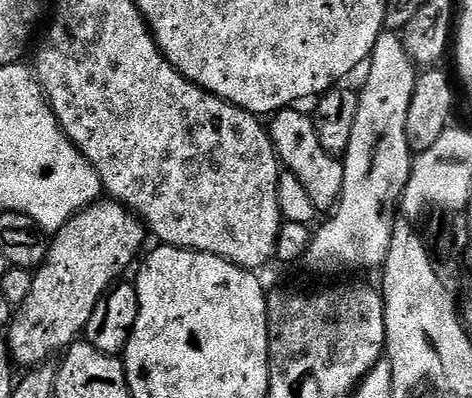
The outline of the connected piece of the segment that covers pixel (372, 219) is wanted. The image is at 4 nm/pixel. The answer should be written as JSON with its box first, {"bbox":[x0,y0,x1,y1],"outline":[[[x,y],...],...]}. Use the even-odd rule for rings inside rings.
{"bbox":[302,30,418,272],"outline":[[[385,30],[381,32],[378,42],[374,42],[374,50],[366,61],[366,69],[367,68],[368,77],[364,80],[364,88],[361,87],[359,89],[360,101],[358,102],[358,114],[354,114],[354,130],[350,133],[350,146],[342,158],[344,162],[344,181],[342,182],[340,201],[336,203],[336,207],[332,209],[330,215],[325,219],[329,220],[326,221],[320,229],[318,227],[315,229],[310,246],[306,250],[302,261],[303,267],[308,267],[312,272],[356,272],[359,268],[379,269],[386,258],[386,250],[390,250],[390,234],[398,219],[397,213],[394,214],[392,211],[394,211],[395,208],[397,211],[398,205],[401,203],[404,191],[406,190],[406,182],[410,178],[414,153],[406,138],[406,114],[410,110],[410,98],[414,98],[414,86],[416,85],[418,66],[410,58],[403,39],[401,39],[395,31]]]}

